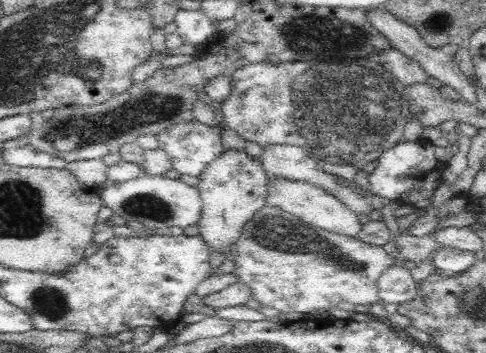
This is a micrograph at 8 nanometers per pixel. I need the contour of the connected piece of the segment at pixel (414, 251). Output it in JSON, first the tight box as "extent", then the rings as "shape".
{"extent":[382,206,438,263],"shape":[[[384,206],[382,209],[384,214],[384,222],[387,224],[392,238],[398,242],[398,248],[400,248],[399,258],[402,260],[410,259],[415,263],[420,263],[426,258],[432,257],[433,253],[438,247],[435,237],[436,231],[433,230],[428,235],[422,235],[422,237],[410,237],[404,232],[398,230],[398,224],[393,219],[393,206]]]}

